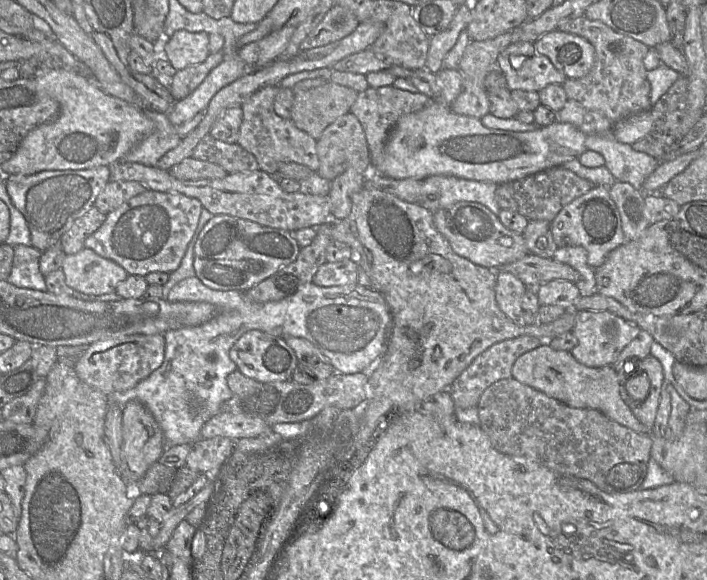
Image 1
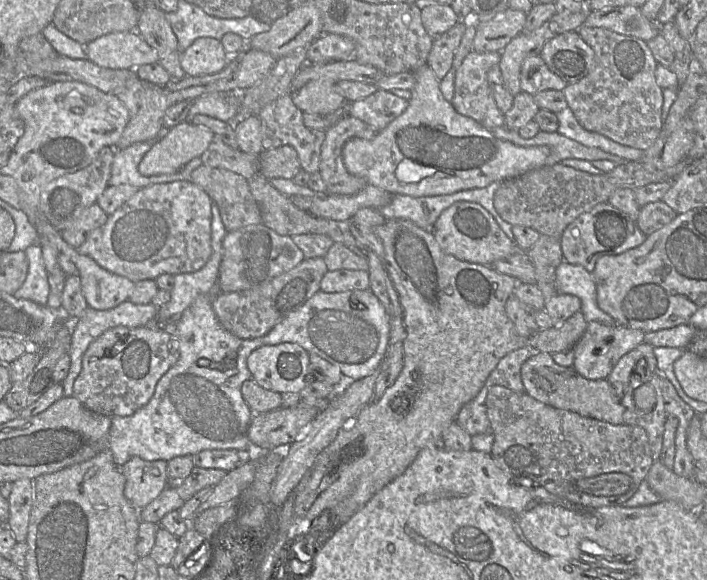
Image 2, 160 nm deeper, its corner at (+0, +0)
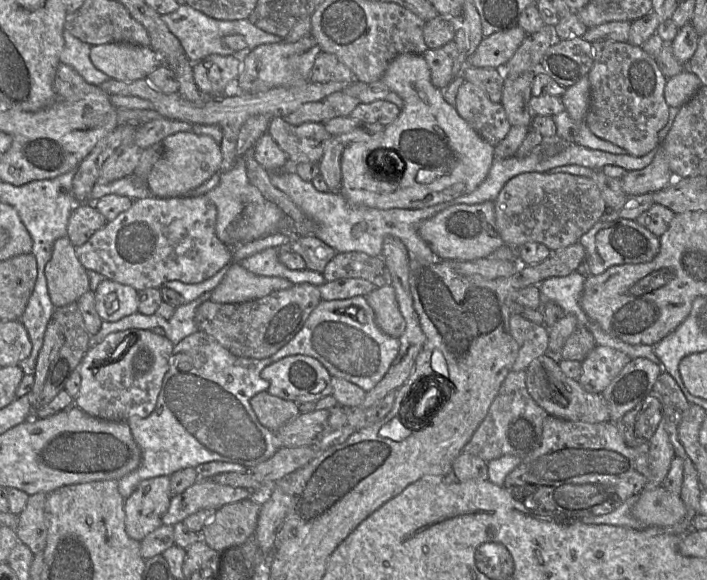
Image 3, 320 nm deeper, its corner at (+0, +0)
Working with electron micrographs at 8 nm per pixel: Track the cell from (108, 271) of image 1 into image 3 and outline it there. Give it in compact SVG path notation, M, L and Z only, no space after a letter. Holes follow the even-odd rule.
M105 278L94 296L95 309L102 321L116 322L138 311L139 292L131 286Z

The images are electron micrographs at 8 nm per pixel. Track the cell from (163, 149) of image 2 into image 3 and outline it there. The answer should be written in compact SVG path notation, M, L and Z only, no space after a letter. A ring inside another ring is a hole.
M193 131L178 132L164 138L161 144L163 153L153 165L146 180L154 197L169 198L184 195L219 173L222 153L220 145L212 137L198 135Z

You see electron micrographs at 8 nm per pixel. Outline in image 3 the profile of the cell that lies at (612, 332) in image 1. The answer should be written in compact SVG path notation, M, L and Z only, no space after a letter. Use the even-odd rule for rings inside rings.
M596 345L581 362L582 373L578 381L586 391L602 394L630 360L619 350Z

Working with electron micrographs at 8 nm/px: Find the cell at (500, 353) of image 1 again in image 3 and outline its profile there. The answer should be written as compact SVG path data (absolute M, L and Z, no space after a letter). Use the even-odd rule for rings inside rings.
M511 370L504 379L488 414L463 448L463 452L478 456L486 463L504 455L523 459L539 446L543 422L547 416L548 413L534 401L527 390L526 370Z

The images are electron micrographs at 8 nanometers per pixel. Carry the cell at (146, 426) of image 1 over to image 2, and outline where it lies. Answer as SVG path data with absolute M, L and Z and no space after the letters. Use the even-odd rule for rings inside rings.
M138 456L121 466L125 476L124 494L140 511L151 503L168 485L167 461L146 461Z

